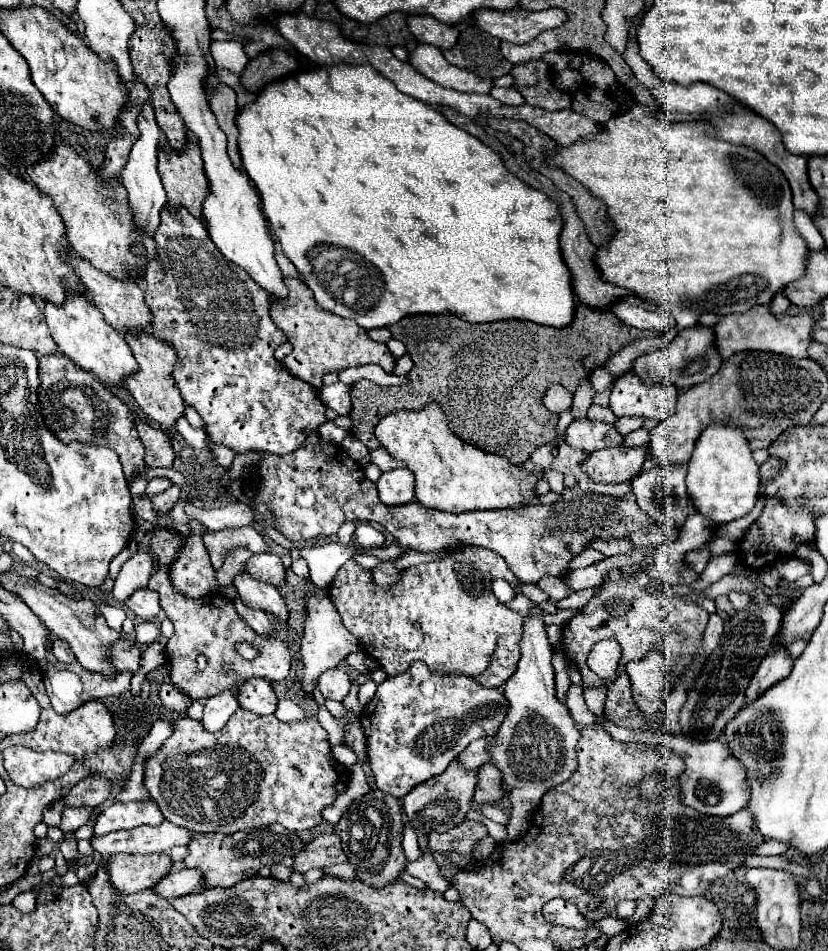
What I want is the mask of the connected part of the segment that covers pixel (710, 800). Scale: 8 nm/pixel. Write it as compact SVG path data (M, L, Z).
M682 735L668 737L666 743L672 751L676 751L682 759L686 769L680 773L680 799L686 807L692 807L704 815L734 815L736 811L744 809L748 803L748 793L744 789L746 769L734 759L730 749L720 741L692 741Z

